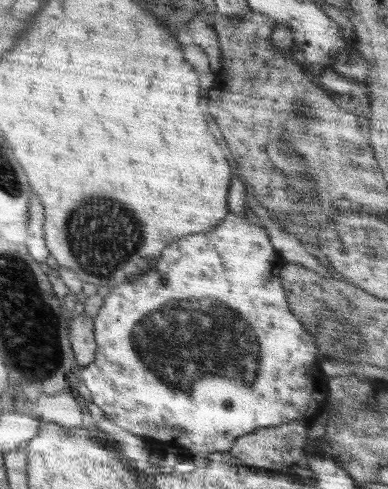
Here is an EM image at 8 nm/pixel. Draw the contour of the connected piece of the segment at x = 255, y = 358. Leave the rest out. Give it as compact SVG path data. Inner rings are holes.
M229 212L228 216L212 230L186 236L184 240L176 240L168 248L164 248L162 258L156 264L156 268L140 276L136 280L136 286L134 282L130 282L130 284L120 284L114 287L104 297L100 311L94 317L96 356L88 366L81 368L80 374L81 383L84 383L90 390L92 402L102 410L102 415L108 416L114 424L136 436L156 438L162 442L176 440L176 446L179 449L186 448L192 454L229 451L239 436L250 434L259 428L282 426L290 422L307 422L308 424L309 420L326 407L328 378L321 372L313 337L302 326L298 317L290 311L290 305L286 301L286 293L282 287L282 279L280 279L282 263L282 257L272 246L268 232L259 219L251 214L240 218Z

